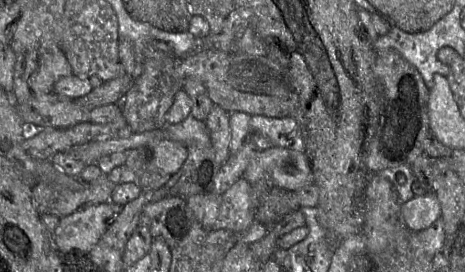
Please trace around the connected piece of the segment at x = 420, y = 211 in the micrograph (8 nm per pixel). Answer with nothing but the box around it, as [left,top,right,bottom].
[402,191,442,231]

